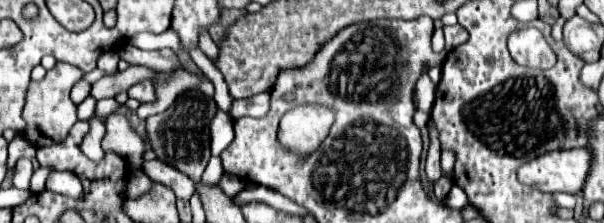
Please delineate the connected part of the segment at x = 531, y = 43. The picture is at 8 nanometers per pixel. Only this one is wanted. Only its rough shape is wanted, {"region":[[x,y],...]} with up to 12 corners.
{"region":[[533,26],[511,32],[517,64],[547,70],[557,62],[545,36]]}

